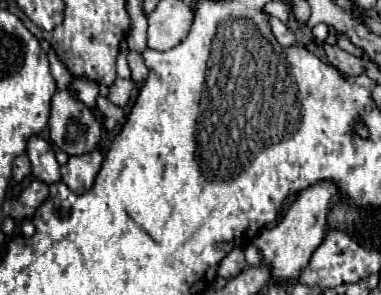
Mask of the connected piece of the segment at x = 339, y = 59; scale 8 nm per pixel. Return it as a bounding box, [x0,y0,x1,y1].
[323,45,365,77]

